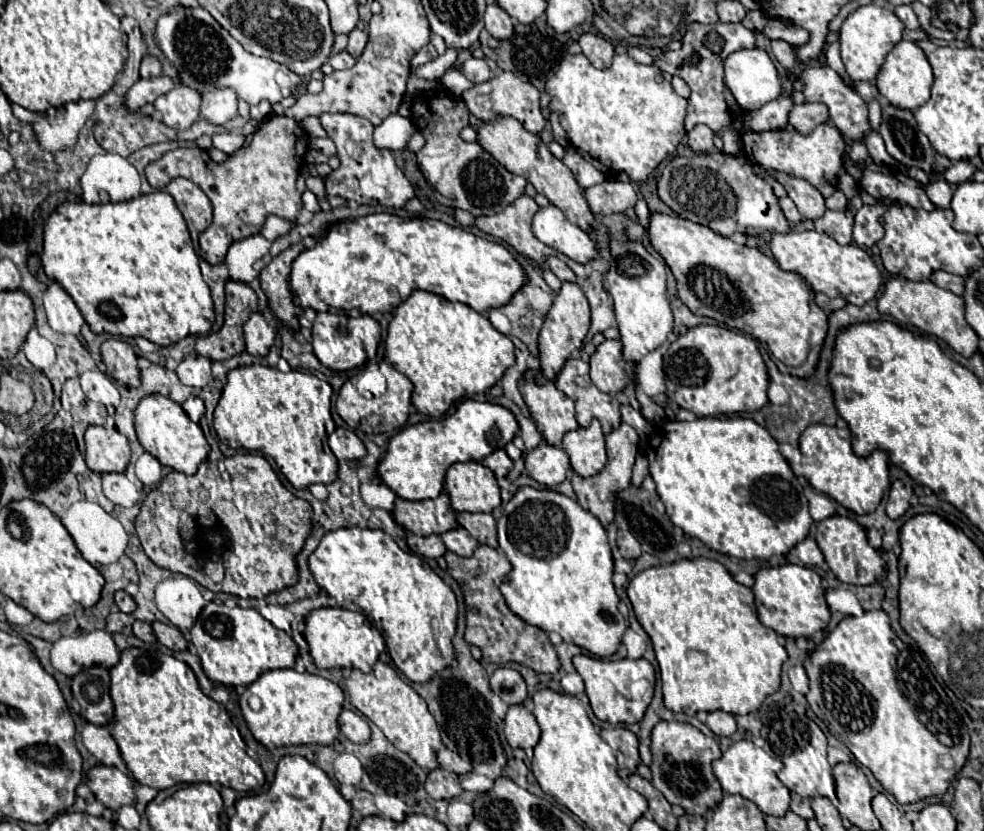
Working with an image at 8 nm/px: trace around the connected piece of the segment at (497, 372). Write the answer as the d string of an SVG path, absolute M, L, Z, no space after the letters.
M418 289L412 291L410 297L402 301L394 311L394 319L388 325L386 357L400 373L404 373L412 381L412 405L420 413L438 419L444 417L458 399L484 393L496 381L500 381L504 371L514 365L514 345L506 335L492 327L486 315L466 307L464 303L454 303L440 295Z

